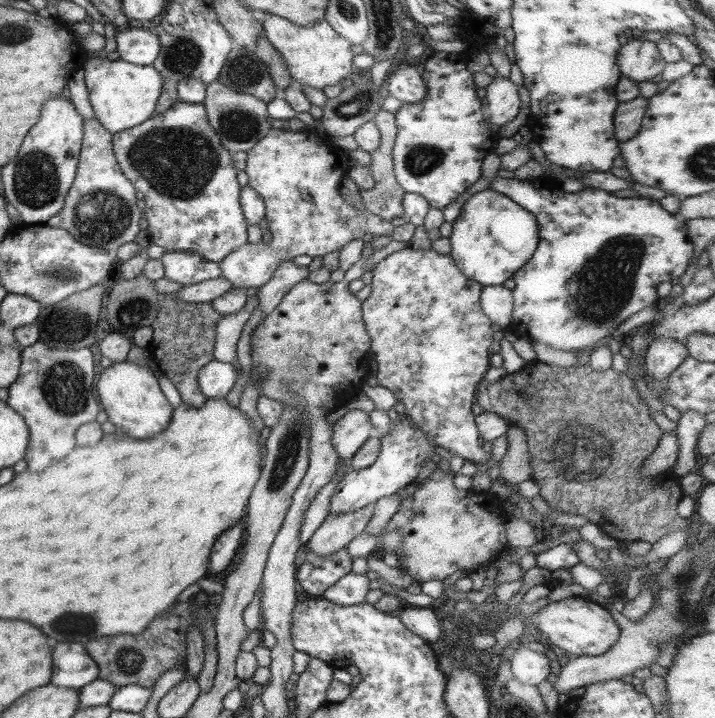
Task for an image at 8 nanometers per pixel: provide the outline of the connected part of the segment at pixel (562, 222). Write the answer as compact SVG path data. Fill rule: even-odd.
M496 177L496 179L492 181L490 188L511 198L516 204L519 204L522 208L532 213L538 221L538 235L540 238L538 248L536 248L535 254L532 254L532 258L528 260L528 263L525 266L522 266L520 271L512 276L512 280L514 280L516 286L514 286L514 290L512 290L514 310L509 327L509 331L523 335L531 342L531 344L533 342L542 342L554 348L572 352L576 349L594 347L593 344L597 344L598 346L598 344L601 344L610 338L612 332L617 330L620 324L626 319L630 318L632 315L636 315L637 312L644 310L644 308L654 307L659 299L656 293L658 285L663 282L671 282L672 278L681 277L686 272L686 269L694 256L694 244L688 237L686 221L672 213L668 213L668 211L660 206L659 200L648 200L648 197L642 196L637 198L618 198L618 196L610 194L610 192L596 189L592 190L592 188L586 186L576 193L568 193L563 191L560 187L542 187L542 179L525 180L516 177Z

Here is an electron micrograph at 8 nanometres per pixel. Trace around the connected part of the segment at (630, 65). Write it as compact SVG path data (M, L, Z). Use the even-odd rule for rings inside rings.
M634 38L621 46L617 58L623 76L637 83L650 81L662 74L666 63L659 54L657 43L640 38Z

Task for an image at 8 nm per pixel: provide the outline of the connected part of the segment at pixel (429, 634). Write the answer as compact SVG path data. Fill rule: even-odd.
M403 606L397 615L410 632L429 641L430 644L440 638L440 632L443 631L442 618L434 608Z

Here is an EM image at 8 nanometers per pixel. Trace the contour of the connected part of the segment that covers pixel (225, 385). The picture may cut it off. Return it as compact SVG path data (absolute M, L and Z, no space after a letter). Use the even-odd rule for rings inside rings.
M216 359L204 366L198 374L198 386L206 398L224 399L236 381L234 365Z

